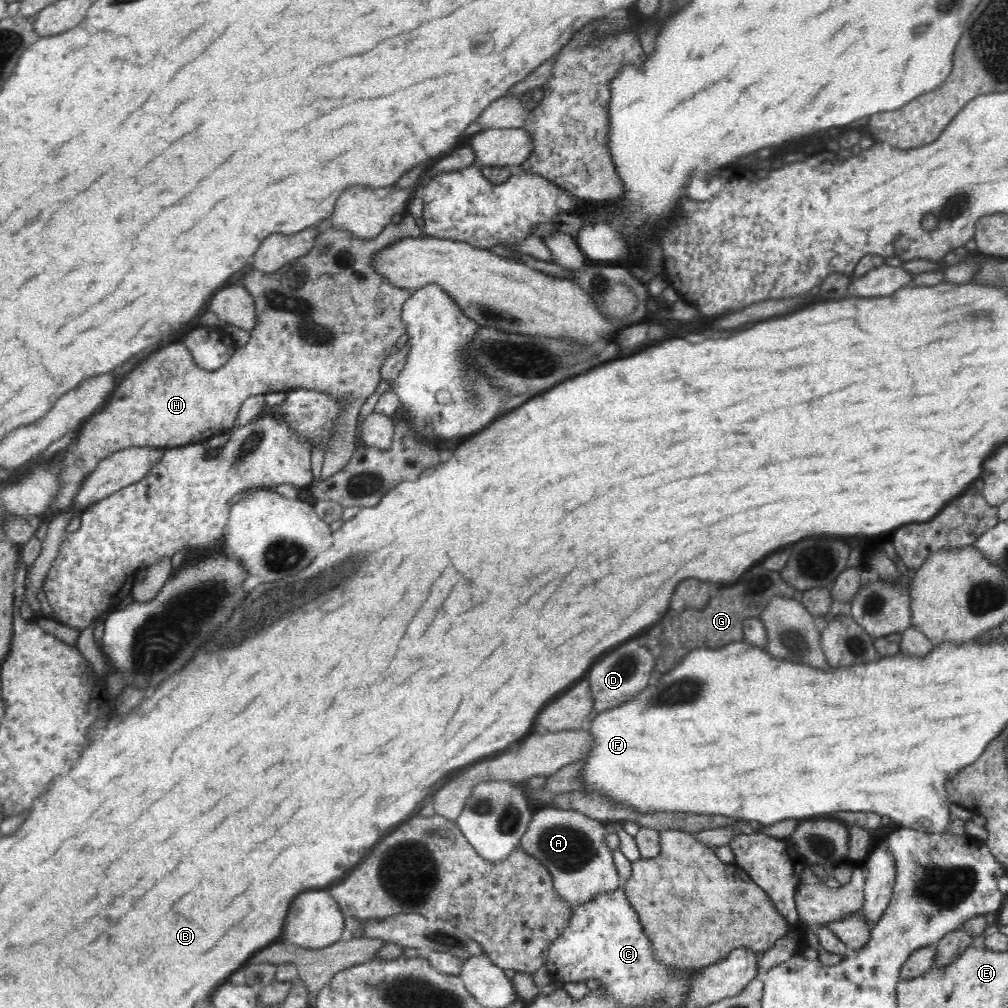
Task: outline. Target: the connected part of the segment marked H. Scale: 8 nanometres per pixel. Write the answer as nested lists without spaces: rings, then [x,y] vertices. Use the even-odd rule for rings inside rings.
[[[407,213],[400,222],[386,224],[378,236],[366,240],[348,231],[329,228],[317,234],[310,252],[282,265],[278,270],[271,273],[250,270],[243,280],[243,285],[254,299],[255,326],[244,347],[236,349],[228,363],[217,371],[200,369],[184,344],[172,344],[162,350],[146,353],[140,364],[113,390],[104,410],[88,418],[77,430],[74,437],[76,448],[72,450],[72,454],[64,456],[62,464],[64,470],[60,470],[61,489],[50,504],[46,514],[47,521],[54,514],[65,512],[74,504],[74,498],[85,478],[101,460],[130,447],[172,450],[174,447],[208,441],[235,428],[240,405],[246,397],[266,395],[269,392],[276,393],[295,388],[318,389],[330,393],[332,397],[344,399],[341,416],[336,419],[332,430],[334,434],[330,436],[330,442],[325,449],[319,479],[327,480],[326,478],[342,470],[356,450],[354,437],[362,404],[381,382],[380,369],[396,352],[395,344],[398,338],[406,333],[401,312],[403,304],[412,294],[411,289],[390,284],[390,281],[380,275],[370,262],[376,252],[402,238],[424,236],[415,219]]]

